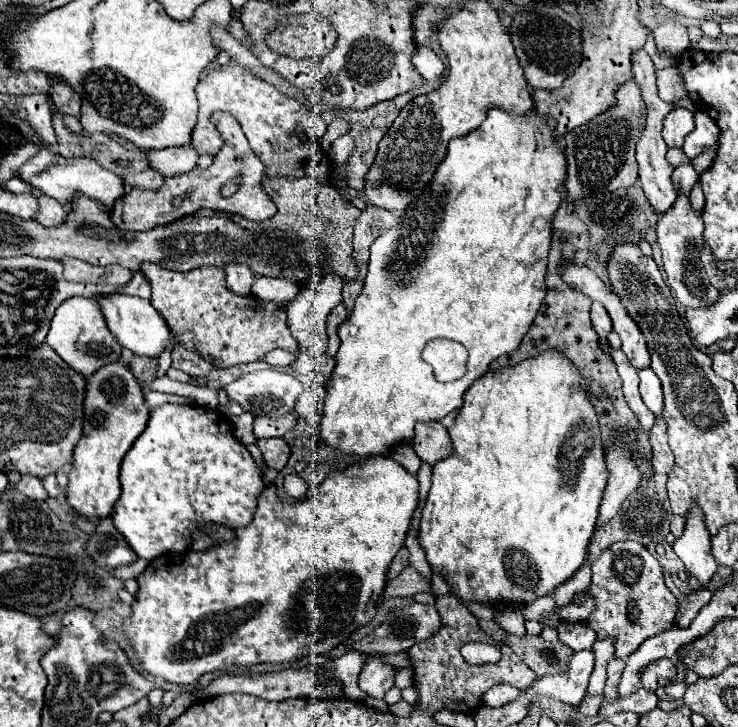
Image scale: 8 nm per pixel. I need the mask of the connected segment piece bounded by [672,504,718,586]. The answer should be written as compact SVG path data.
M692 504L692 510L686 518L684 532L674 542L674 552L684 562L686 570L700 580L702 586L706 586L716 572L718 564L710 554L712 536L708 534L708 528L704 526L704 512L700 506Z

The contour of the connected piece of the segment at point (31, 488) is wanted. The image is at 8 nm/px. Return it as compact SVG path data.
M30 474L22 476L22 480L16 486L16 490L20 490L22 494L26 494L32 500L46 500L48 498L48 492L44 490L42 478L36 478L36 476L30 476Z

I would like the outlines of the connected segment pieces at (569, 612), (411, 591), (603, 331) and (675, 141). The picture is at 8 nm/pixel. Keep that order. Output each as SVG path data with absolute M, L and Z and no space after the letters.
M586 596L582 604L568 604L566 608L560 610L560 616L562 620L568 620L568 622L584 622L594 610L594 598L592 596Z
M406 566L394 580L388 582L384 590L384 598L394 598L394 596L416 596L420 592L430 592L432 584L428 578L420 576L412 566Z
M600 302L592 304L590 316L592 316L592 324L594 324L594 330L598 332L598 336L606 338L610 334L610 330L612 330L612 320L610 320L608 312L604 310L604 306L600 306Z
M674 108L664 118L662 136L670 148L682 148L684 138L694 130L694 114L684 108Z

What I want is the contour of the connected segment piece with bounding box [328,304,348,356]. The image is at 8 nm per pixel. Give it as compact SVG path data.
M338 304L332 314L328 316L328 354L336 354L338 352L338 346L340 346L340 338L338 338L338 326L346 320L348 312L344 308L344 304Z

